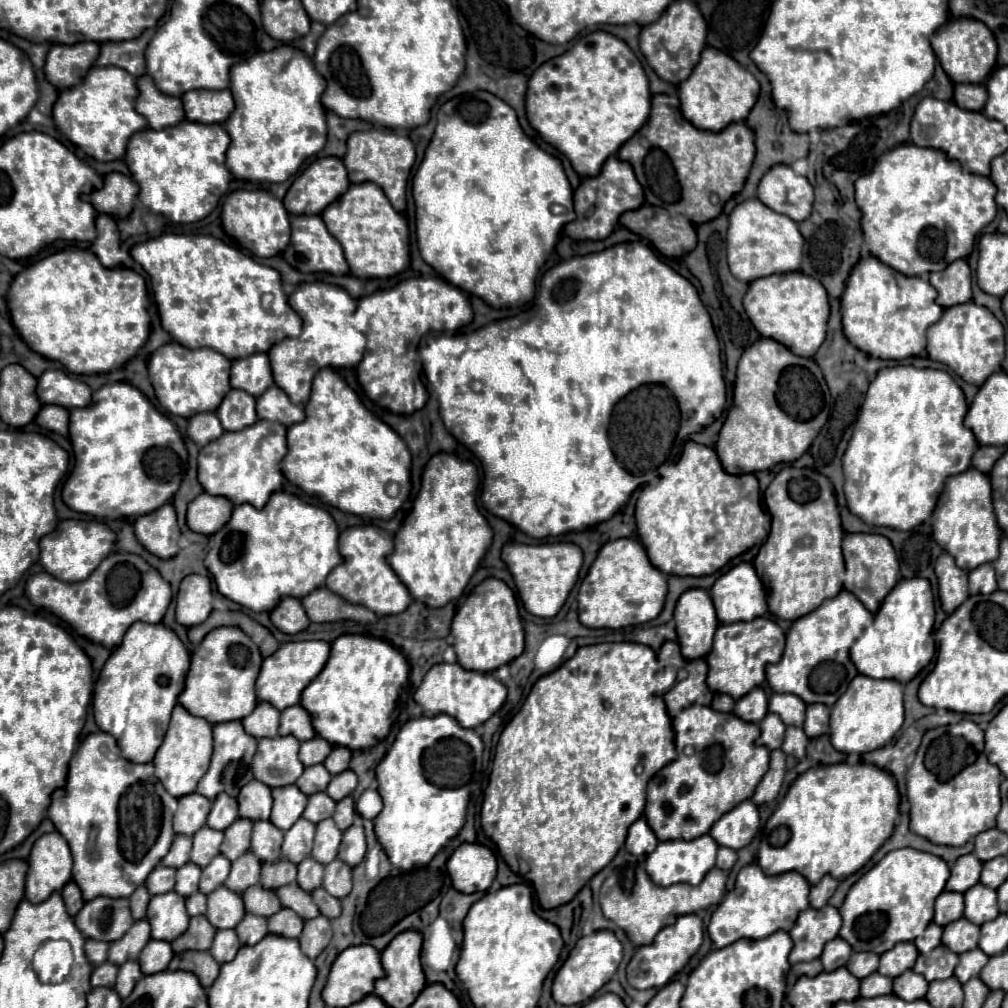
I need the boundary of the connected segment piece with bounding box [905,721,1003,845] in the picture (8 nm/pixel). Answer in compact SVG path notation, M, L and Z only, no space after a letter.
M961 721L951 731L953 735L967 735L969 739L969 765L947 781L941 781L923 765L925 749L917 751L913 765L907 769L907 799L911 803L911 829L913 833L937 843L937 845L965 845L977 833L995 827L995 817L1001 809L999 785L1001 771L987 761L983 751L983 729L971 721Z

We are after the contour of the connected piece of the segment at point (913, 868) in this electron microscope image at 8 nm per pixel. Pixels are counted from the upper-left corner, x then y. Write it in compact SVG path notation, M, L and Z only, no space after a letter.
M909 847L887 853L849 889L839 909L843 917L839 935L849 941L855 951L873 951L877 955L901 941L913 941L925 931L925 925L933 921L933 905L945 889L947 879L949 865L937 855Z

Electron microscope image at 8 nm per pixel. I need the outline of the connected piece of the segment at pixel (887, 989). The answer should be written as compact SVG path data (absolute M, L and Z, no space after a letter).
M871 973L861 981L861 997L879 997L885 993L891 993L891 977L885 977L881 973Z

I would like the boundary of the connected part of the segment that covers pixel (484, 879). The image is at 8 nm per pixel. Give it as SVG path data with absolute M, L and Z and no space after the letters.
M463 843L449 857L447 871L457 891L487 891L497 874L497 859L491 849L483 845Z

